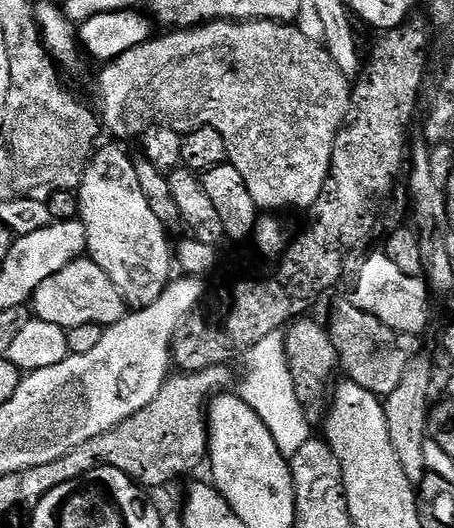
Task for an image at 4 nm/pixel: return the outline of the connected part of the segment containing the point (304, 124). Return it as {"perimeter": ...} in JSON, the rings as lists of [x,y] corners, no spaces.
{"perimeter":[[[247,19],[245,21],[207,21],[200,27],[176,29],[162,36],[152,37],[147,43],[136,45],[136,49],[128,49],[118,59],[101,68],[98,75],[98,95],[102,98],[102,119],[106,127],[114,135],[126,139],[129,135],[141,137],[150,127],[167,127],[179,133],[195,131],[201,127],[214,127],[216,133],[224,137],[226,157],[236,169],[240,169],[240,177],[248,185],[248,193],[252,193],[252,201],[256,201],[259,209],[266,213],[282,213],[285,207],[303,207],[309,209],[318,202],[324,189],[326,179],[330,175],[330,162],[336,145],[336,137],[352,110],[352,83],[346,74],[333,63],[325,46],[313,43],[296,25],[289,23],[273,23],[263,19]]]}

